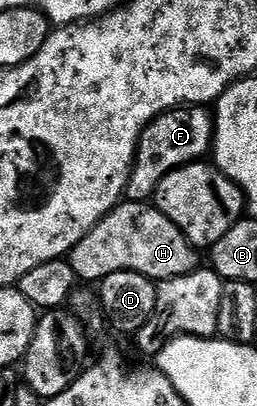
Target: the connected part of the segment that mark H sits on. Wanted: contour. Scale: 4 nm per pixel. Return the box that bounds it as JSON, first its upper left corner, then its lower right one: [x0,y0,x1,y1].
[69,201,200,285]

